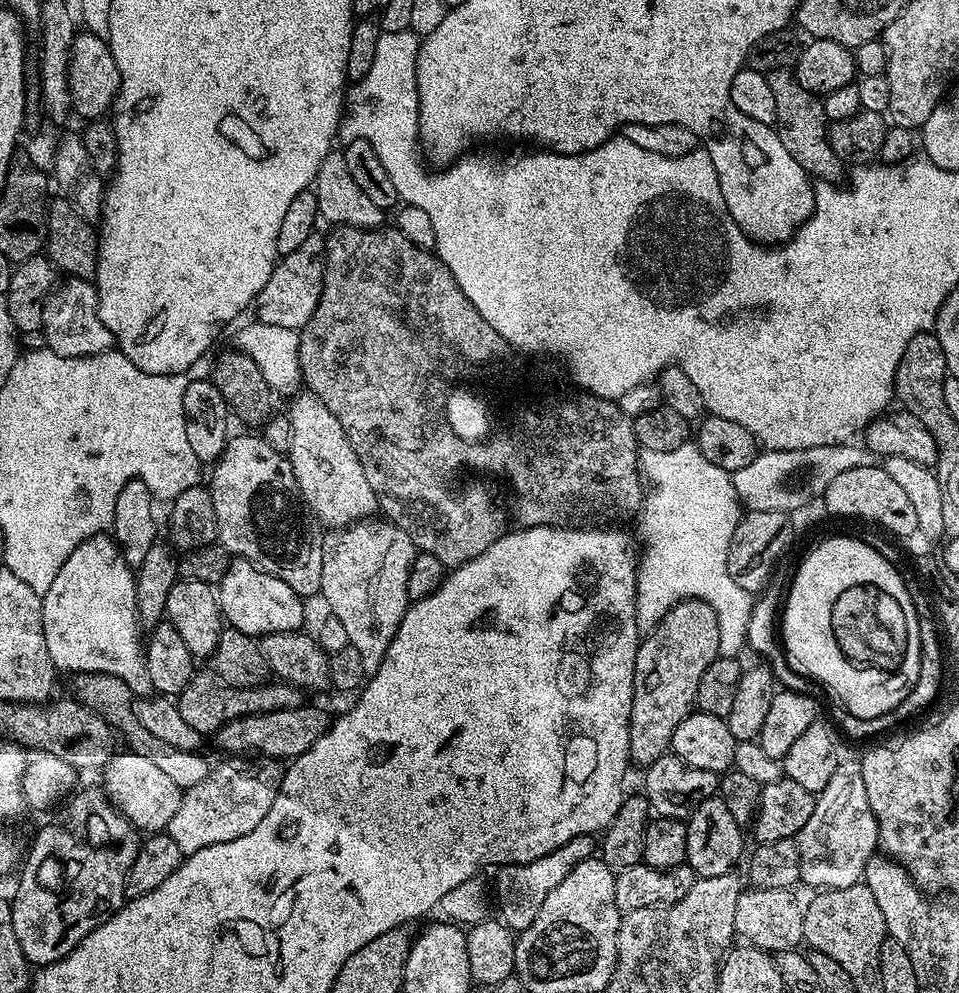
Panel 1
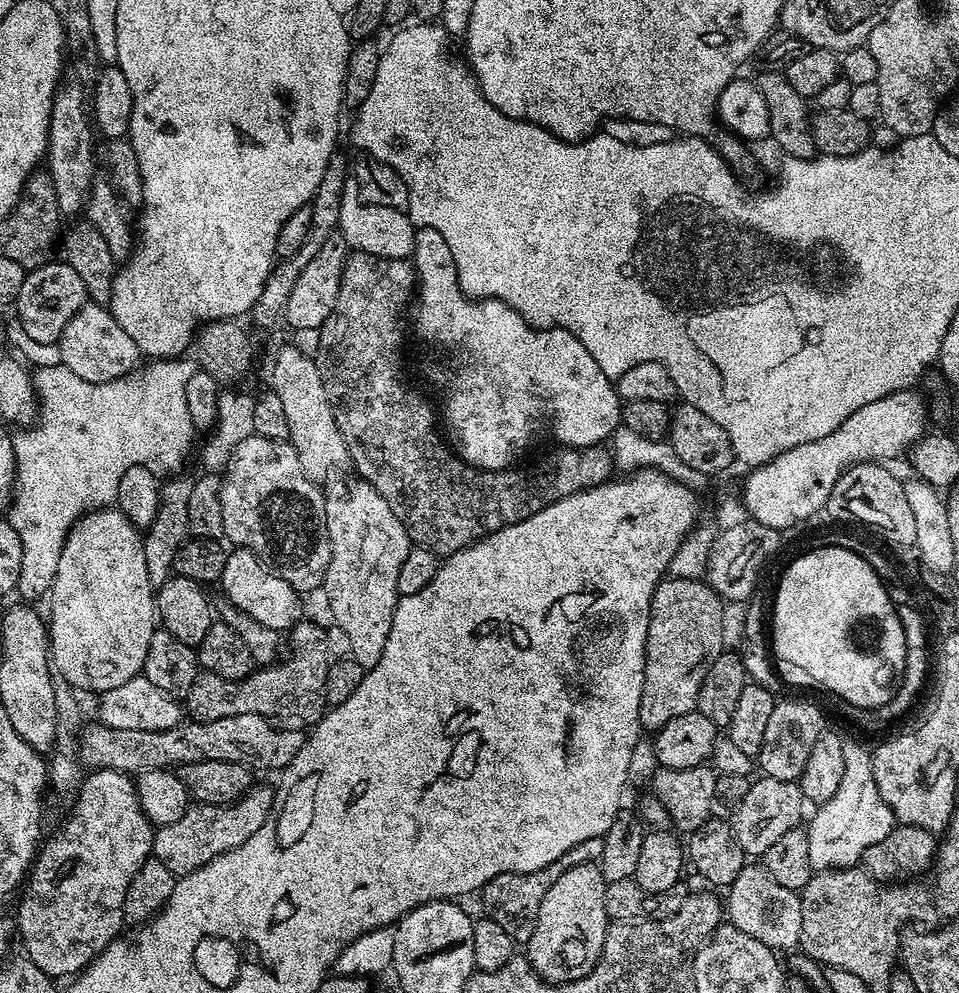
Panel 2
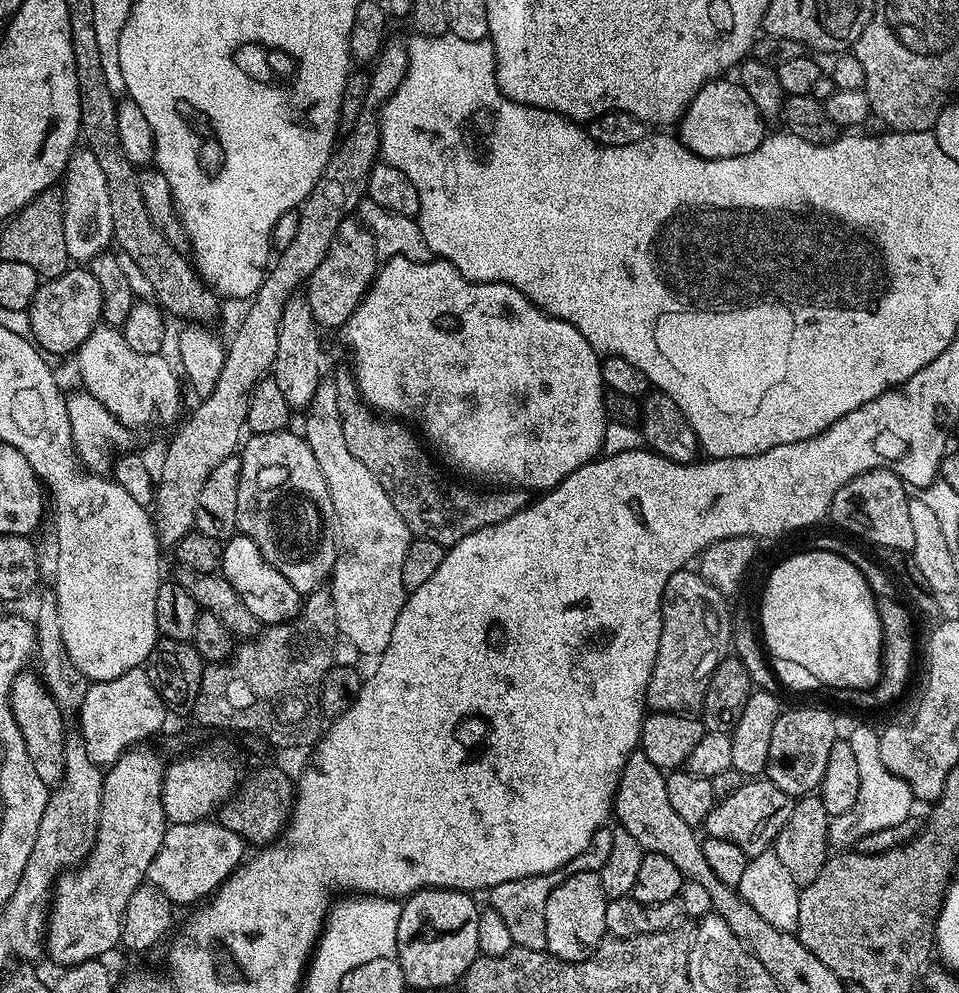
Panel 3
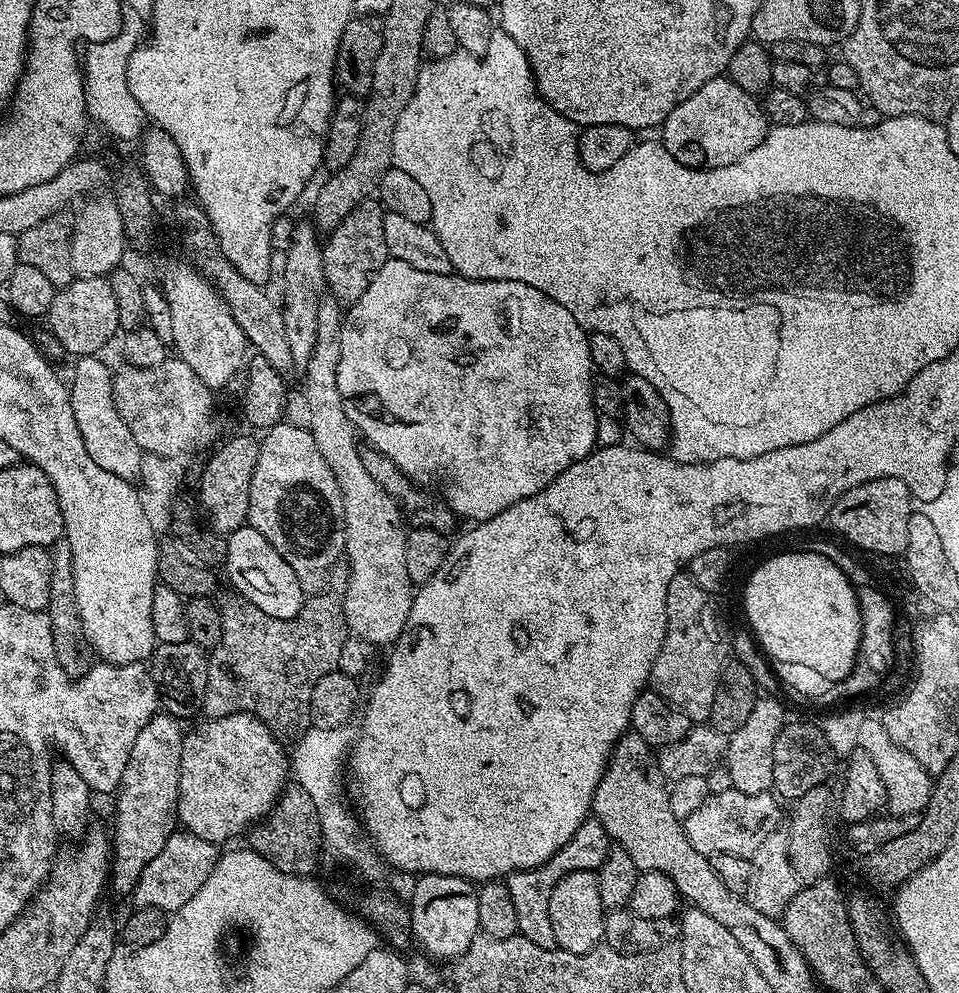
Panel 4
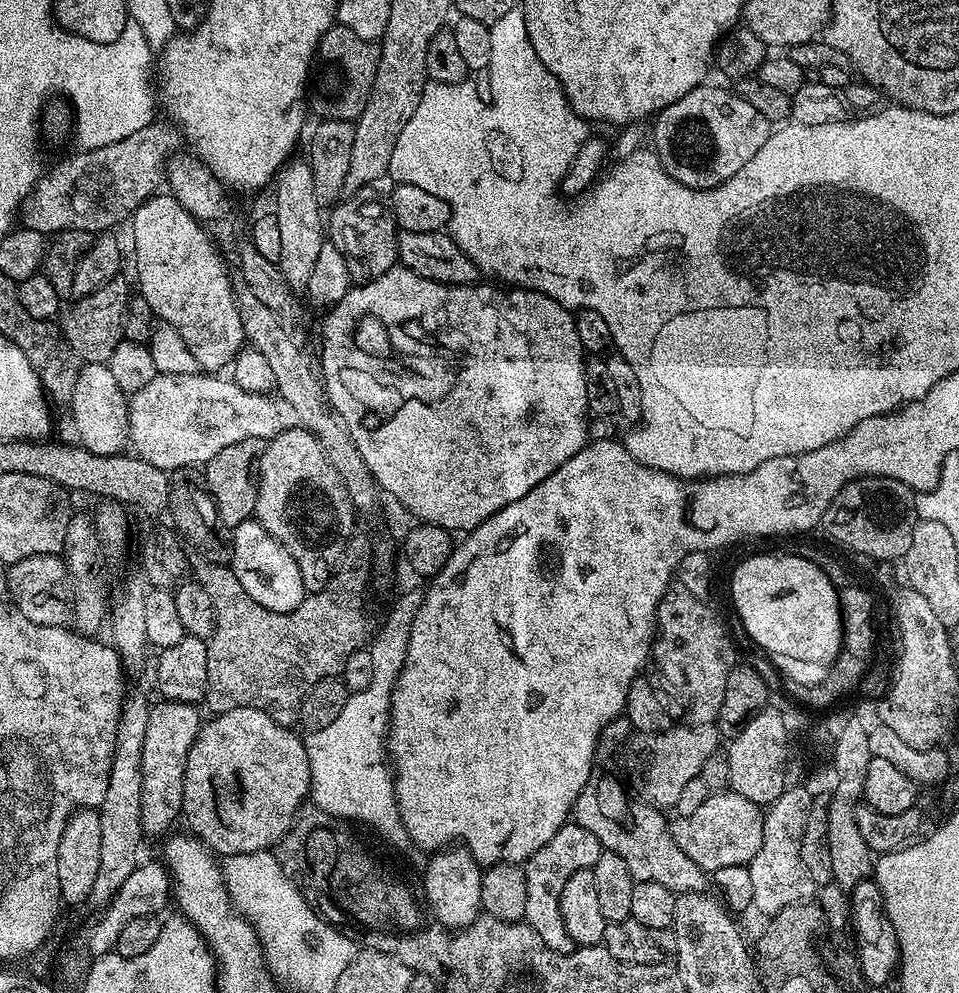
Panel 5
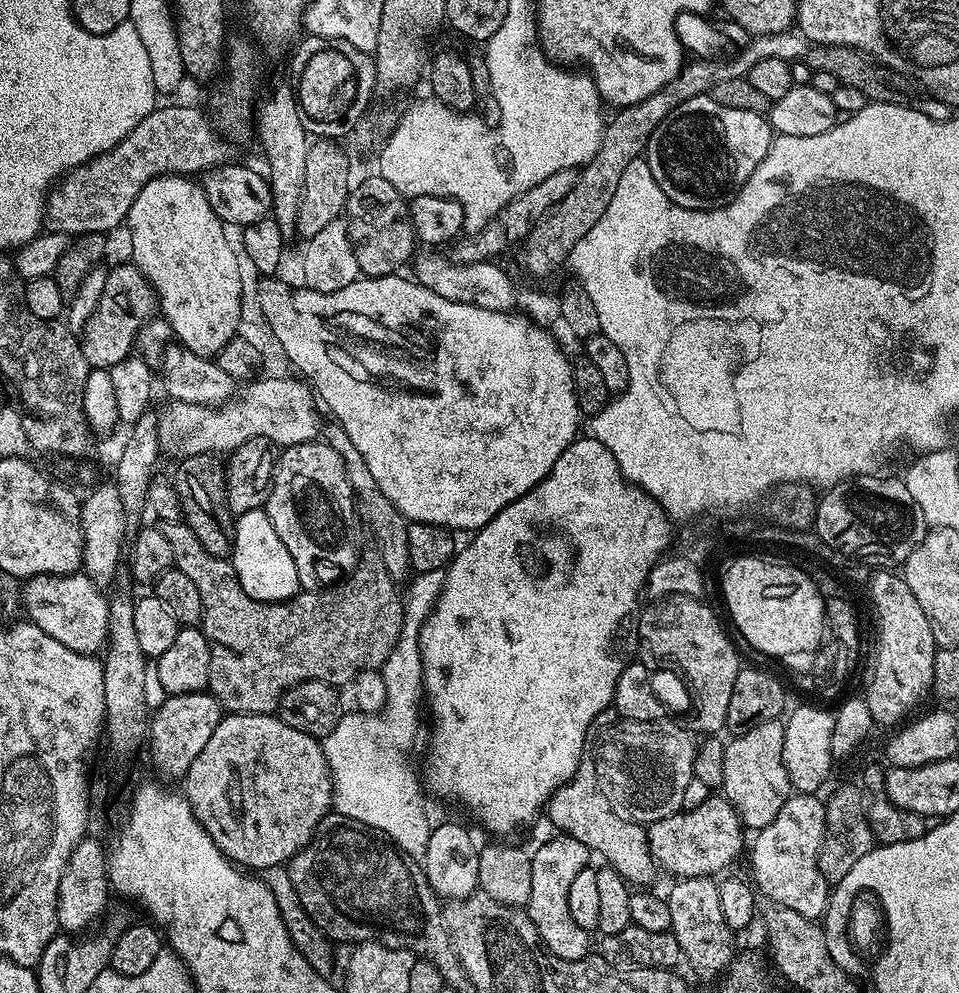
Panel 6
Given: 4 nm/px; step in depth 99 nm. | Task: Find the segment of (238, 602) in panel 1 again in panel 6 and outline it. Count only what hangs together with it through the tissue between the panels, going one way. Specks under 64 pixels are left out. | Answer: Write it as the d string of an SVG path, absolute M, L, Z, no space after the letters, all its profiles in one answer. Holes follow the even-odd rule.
M255 508L239 513L235 517L236 529L231 529L232 554L231 562L238 574L238 582L250 598L262 602L278 602L288 600L301 591L298 582L298 566L294 566L294 558L290 558L290 550L286 550L286 542L278 538L278 530L274 530L274 522L270 522L264 508Z

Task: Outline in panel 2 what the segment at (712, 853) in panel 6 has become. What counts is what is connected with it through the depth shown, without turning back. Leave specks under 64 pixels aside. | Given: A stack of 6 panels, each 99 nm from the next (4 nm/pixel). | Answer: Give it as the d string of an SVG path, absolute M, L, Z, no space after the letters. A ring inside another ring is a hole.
M761 775L759 779L749 783L746 798L734 805L730 815L734 838L738 838L738 846L742 846L748 858L763 857L764 852L770 850L770 846L774 846L782 834L786 834L786 830L797 827L805 819L806 801L799 783L778 781L766 775Z

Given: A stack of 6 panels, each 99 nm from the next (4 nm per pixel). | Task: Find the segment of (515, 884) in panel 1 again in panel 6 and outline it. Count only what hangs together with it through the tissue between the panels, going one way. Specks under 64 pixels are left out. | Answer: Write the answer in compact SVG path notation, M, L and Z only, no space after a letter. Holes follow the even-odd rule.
M556 834L553 837L553 840L546 841L537 852L531 853L530 898L526 911L530 922L534 922L534 926L538 930L541 944L552 955L563 960L582 960L589 955L588 936L590 936L590 932L589 929L578 926L578 922L574 922L574 918L570 918L570 882L574 882L574 878L578 878L578 874L582 874L582 870L589 867L590 853L586 846L582 846L582 842L578 842L578 838L563 834Z

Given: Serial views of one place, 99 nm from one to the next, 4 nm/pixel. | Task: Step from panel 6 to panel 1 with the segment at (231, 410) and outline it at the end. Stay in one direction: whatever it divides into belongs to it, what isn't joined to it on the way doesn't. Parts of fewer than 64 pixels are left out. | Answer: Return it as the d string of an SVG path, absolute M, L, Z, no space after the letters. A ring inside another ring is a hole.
M68 278L53 291L44 304L42 316L43 343L54 354L62 354L62 358L82 358L109 351L114 341L110 330L102 322L98 314L98 294L96 286L90 280Z

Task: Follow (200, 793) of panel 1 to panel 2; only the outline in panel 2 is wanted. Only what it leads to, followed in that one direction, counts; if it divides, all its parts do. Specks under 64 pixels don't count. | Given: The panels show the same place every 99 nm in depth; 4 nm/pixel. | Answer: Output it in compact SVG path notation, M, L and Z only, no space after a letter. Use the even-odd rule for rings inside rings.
M253 786L239 800L227 806L193 803L182 814L182 818L178 818L178 822L162 824L155 829L152 856L163 862L178 878L206 866L206 862L242 846L250 834L258 834L258 826L266 822L272 809L273 795L271 787Z

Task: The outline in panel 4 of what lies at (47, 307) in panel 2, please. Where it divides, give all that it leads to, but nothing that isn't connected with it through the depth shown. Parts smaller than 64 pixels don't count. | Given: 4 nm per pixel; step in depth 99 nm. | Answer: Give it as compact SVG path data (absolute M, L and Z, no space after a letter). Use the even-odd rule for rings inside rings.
M81 276L71 280L64 288L57 291L54 302L50 302L46 323L48 323L47 331L54 338L58 338L58 342L69 357L72 355L72 358L79 358L103 353L103 348L111 342L112 335L117 335L120 326L118 302L114 298L114 290L108 279L103 276Z

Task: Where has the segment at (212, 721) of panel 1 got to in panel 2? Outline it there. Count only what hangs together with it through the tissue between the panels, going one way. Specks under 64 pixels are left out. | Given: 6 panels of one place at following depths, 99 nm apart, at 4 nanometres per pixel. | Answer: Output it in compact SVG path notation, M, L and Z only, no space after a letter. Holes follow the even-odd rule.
M304 618L290 629L290 636L292 645L289 648L287 645L283 658L277 659L274 664L257 667L255 672L241 680L227 680L218 678L218 674L213 672L197 671L194 686L190 686L190 694L186 698L187 715L202 722L230 718L234 714L258 714L273 722L295 722L300 726L317 724L329 707L326 670L330 657L324 644L326 631L314 621Z

